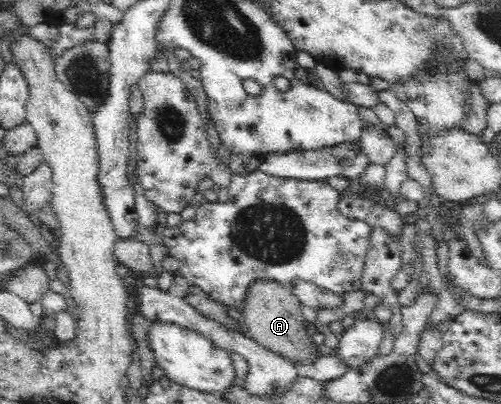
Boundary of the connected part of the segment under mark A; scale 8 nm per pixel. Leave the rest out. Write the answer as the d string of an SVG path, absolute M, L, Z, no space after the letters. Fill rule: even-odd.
M257 279L247 287L241 312L242 323L247 326L257 344L288 361L312 359L317 355L317 349L312 337L305 334L300 305L289 286L271 279Z

